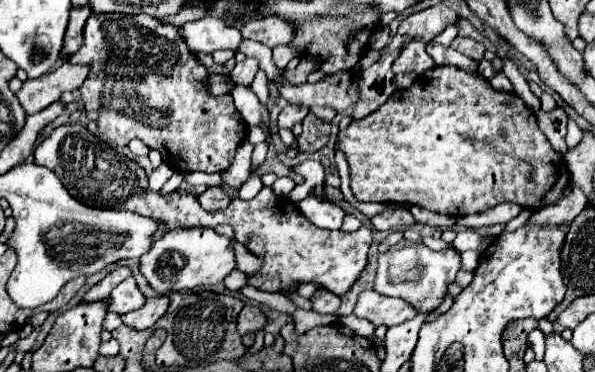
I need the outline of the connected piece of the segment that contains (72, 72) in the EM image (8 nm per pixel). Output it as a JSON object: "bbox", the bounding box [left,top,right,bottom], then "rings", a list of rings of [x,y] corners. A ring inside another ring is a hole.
{"bbox":[16,62,86,114],"rings":[[[64,62],[48,76],[40,76],[40,80],[26,80],[16,92],[16,98],[20,100],[26,114],[36,114],[42,108],[48,108],[50,104],[58,102],[62,92],[78,90],[86,76],[86,66],[74,66],[70,62]]]}

